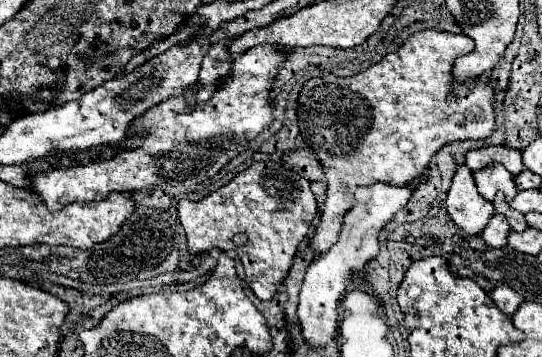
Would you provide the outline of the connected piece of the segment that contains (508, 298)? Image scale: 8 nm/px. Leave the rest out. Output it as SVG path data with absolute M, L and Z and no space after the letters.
M497 284L495 290L491 292L491 298L497 302L497 306L511 318L515 314L515 310L519 308L519 304L525 300L519 292L515 292L513 288L503 288L503 284Z

